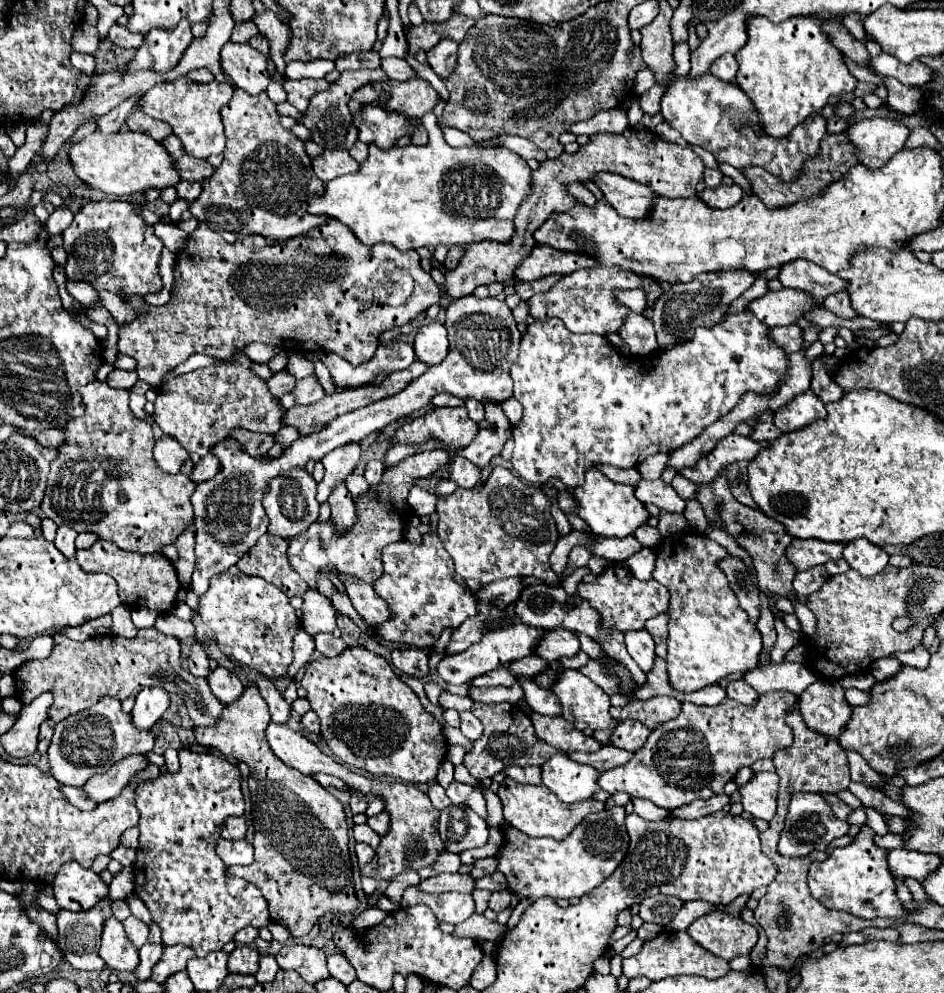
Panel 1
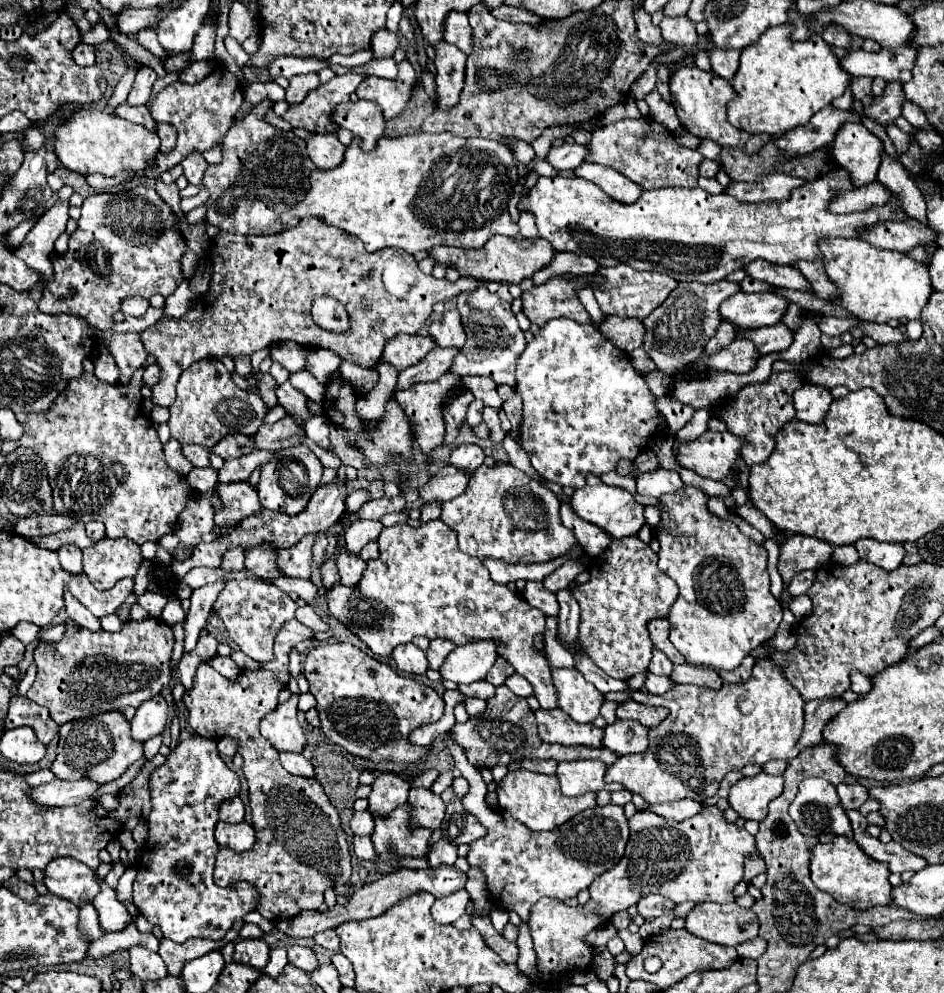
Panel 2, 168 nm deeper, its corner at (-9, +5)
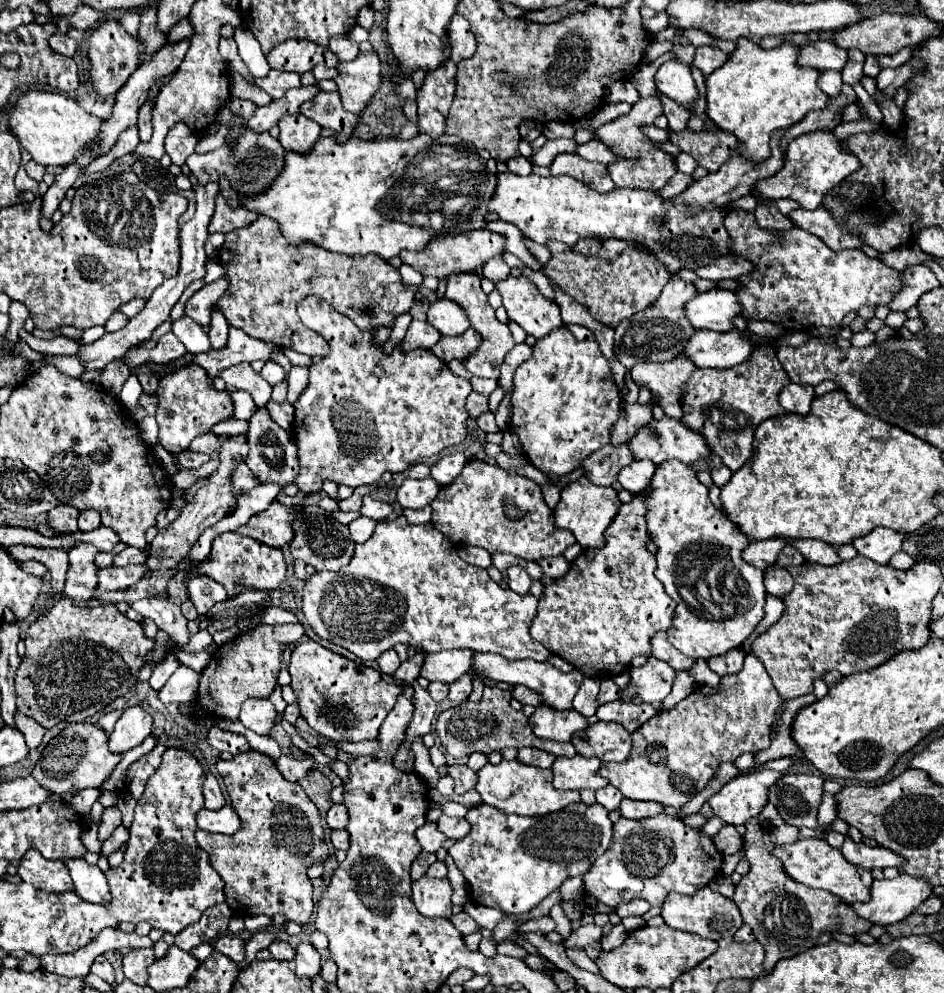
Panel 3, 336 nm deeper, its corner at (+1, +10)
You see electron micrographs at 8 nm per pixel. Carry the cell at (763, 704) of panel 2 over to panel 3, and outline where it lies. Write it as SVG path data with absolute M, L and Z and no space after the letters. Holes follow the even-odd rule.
M748 653L744 667L736 675L728 675L716 689L700 687L688 695L682 703L666 713L658 713L646 721L640 731L632 733L632 751L622 763L602 763L600 775L606 777L626 799L632 801L656 801L664 807L682 807L694 793L700 793L716 773L722 761L734 761L742 753L758 753L770 745L770 729L776 723L776 711L782 705L782 697L776 693L772 679L754 653Z

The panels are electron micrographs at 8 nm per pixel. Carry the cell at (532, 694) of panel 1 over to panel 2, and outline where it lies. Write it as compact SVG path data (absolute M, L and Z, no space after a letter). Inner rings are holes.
M440 518L420 528L396 524L378 536L380 556L368 568L356 588L334 586L328 590L328 610L344 622L374 654L390 656L398 644L414 636L448 638L462 646L474 640L498 640L498 654L532 686L542 710L558 706L558 692L550 682L550 666L542 652L532 648L534 636L546 630L546 616L532 608L520 592L496 584L484 564L458 550L456 534ZM400 562L406 562L400 566ZM402 626L402 628L400 628Z

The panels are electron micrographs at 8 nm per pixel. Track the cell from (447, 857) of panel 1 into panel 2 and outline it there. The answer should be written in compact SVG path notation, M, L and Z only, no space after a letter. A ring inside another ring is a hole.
M438 840L432 848L432 852L428 854L428 864L440 866L440 864L454 864L458 860L458 848L446 840Z

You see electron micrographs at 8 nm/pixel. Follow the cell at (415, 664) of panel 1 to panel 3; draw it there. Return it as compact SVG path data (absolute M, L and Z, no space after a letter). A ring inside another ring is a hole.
M394 649L384 651L384 653L376 659L376 663L378 663L380 671L382 671L382 673L388 673L388 675L392 675L392 673L400 667L400 659L398 659L398 655L396 655Z

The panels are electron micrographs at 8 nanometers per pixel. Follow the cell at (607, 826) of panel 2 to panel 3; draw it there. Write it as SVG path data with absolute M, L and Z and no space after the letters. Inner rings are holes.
M574 803L564 807L562 811L548 813L542 817L520 817L520 815L506 815L500 813L496 807L488 805L476 805L466 813L468 823L472 825L470 833L462 839L458 839L448 853L454 859L454 865L462 871L466 881L470 883L470 895L472 901L484 907L498 909L506 915L520 915L528 913L532 907L536 907L546 895L550 895L554 889L558 889L564 879L568 877L582 877L592 863L608 849L612 841L612 823L608 819L608 811L594 803Z

